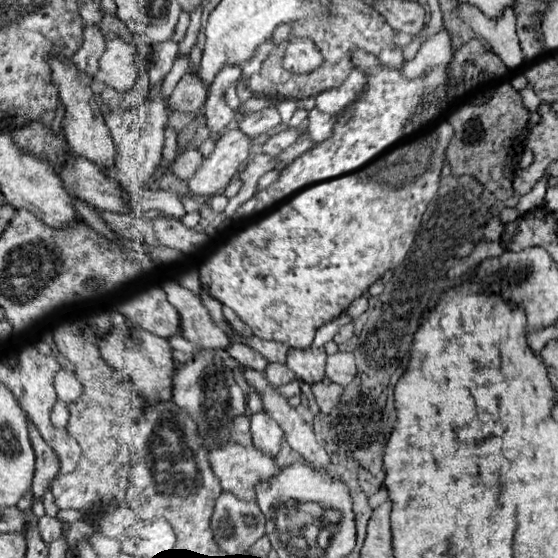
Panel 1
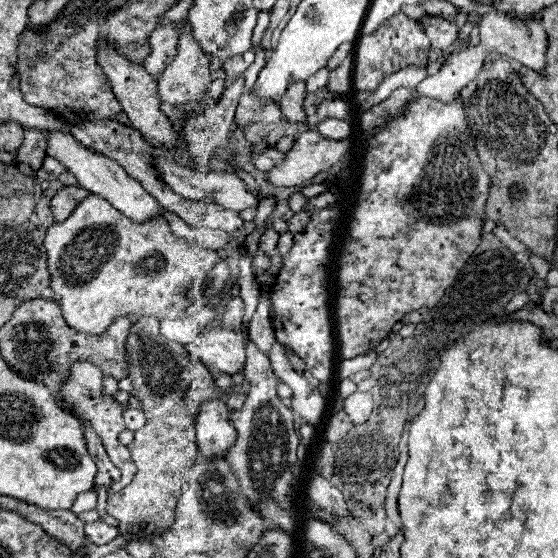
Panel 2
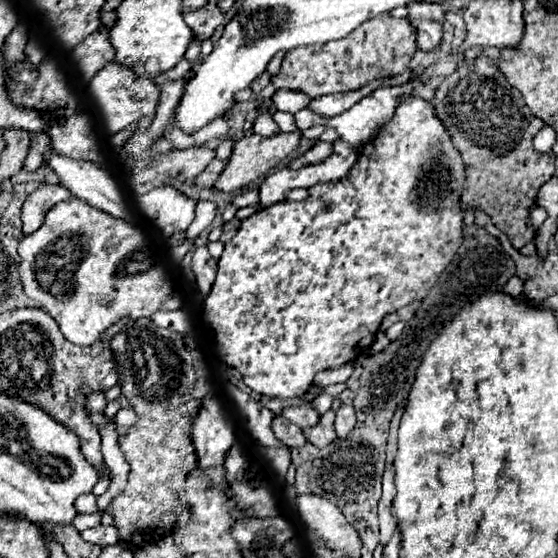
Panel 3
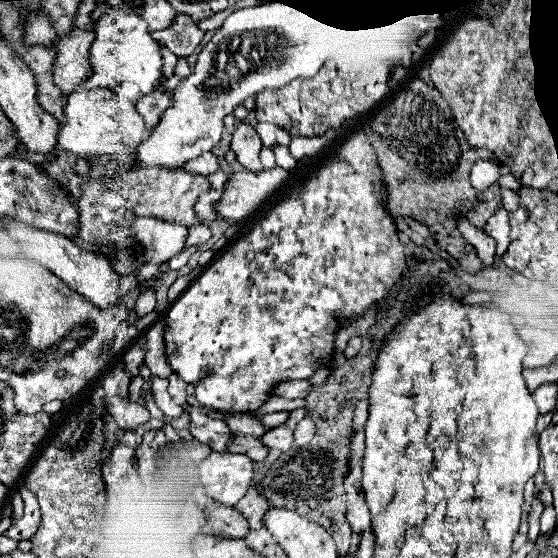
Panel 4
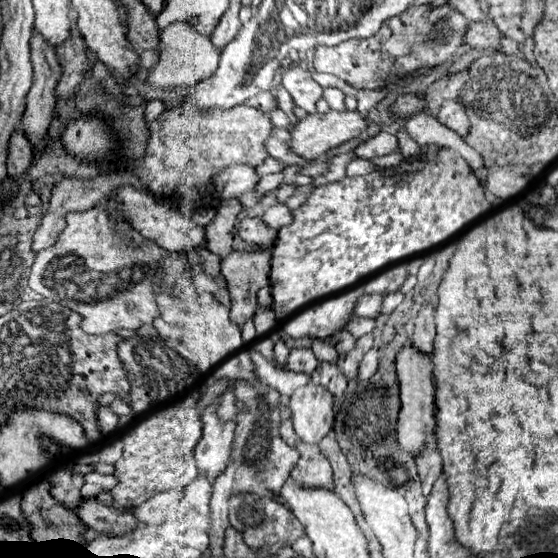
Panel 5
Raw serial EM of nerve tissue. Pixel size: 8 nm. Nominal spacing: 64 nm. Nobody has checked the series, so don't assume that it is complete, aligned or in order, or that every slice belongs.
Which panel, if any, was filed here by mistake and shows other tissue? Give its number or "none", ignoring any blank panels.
none

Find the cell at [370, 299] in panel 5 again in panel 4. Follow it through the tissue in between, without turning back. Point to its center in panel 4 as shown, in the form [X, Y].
[298, 390]

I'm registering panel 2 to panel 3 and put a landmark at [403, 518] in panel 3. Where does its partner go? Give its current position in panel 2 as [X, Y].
[408, 513]

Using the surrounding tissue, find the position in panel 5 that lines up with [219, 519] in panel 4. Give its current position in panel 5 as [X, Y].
[305, 459]

